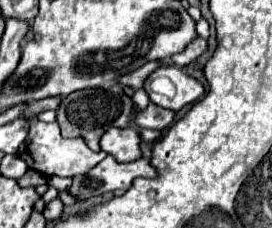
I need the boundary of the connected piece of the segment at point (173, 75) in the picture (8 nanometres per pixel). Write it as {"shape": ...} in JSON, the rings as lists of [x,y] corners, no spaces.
{"shape":[[[165,66],[165,68],[155,70],[155,72],[149,76],[147,84],[149,84],[153,78],[157,78],[157,76],[167,76],[167,78],[171,78],[171,82],[173,82],[175,88],[177,88],[175,98],[165,98],[165,96],[159,96],[159,94],[155,94],[155,92],[149,90],[149,98],[151,98],[151,102],[155,102],[157,106],[163,106],[163,108],[169,108],[169,110],[175,110],[175,112],[177,112],[177,110],[181,110],[183,106],[193,104],[193,102],[197,102],[199,98],[205,96],[203,84],[201,84],[199,80],[195,80],[193,76],[185,74],[183,70],[179,70],[177,66]]]}

